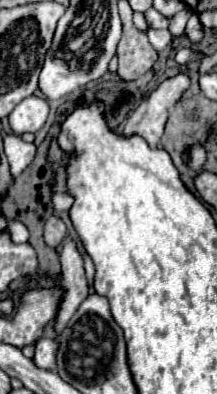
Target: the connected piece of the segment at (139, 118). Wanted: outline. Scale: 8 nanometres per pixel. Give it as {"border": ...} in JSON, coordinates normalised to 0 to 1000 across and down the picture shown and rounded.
{"border":[[[820,185],[793,201],[765,201],[756,211],[728,216],[728,226],[710,226],[691,236],[682,251],[664,251],[627,282],[590,297],[562,343],[571,348],[608,348],[608,343],[645,343],[654,353],[673,353],[673,363],[719,378],[747,338],[756,338],[756,317],[774,302],[774,277],[829,251],[829,241],[866,226],[876,201],[848,185]]]}

